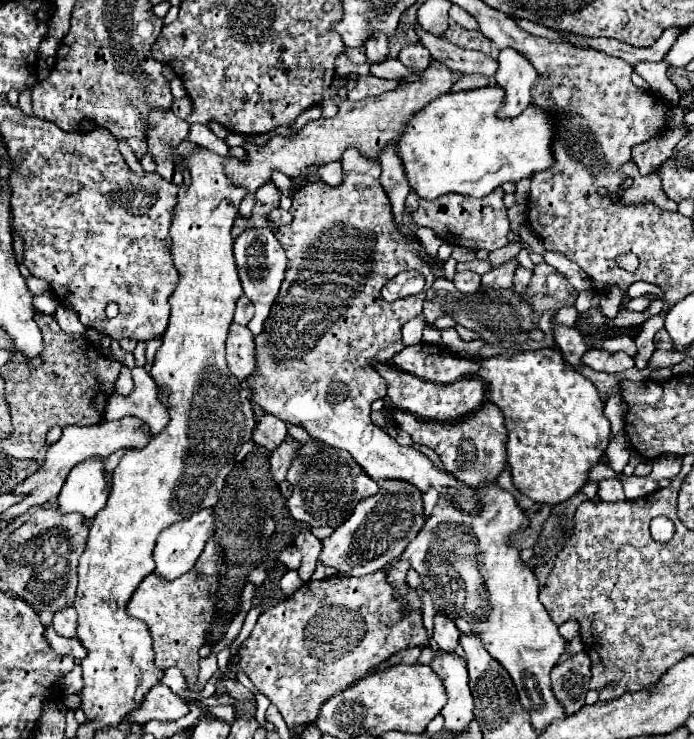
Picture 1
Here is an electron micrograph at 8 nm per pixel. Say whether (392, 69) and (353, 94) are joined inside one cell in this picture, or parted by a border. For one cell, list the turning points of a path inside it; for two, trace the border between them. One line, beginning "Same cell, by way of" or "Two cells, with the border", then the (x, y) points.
Two cells, with the border (370, 74), (378, 78), (396, 80), (400, 82)

